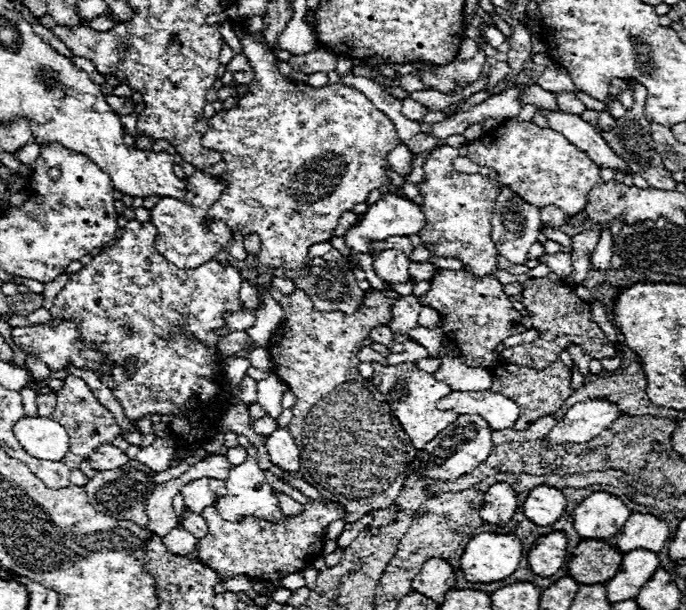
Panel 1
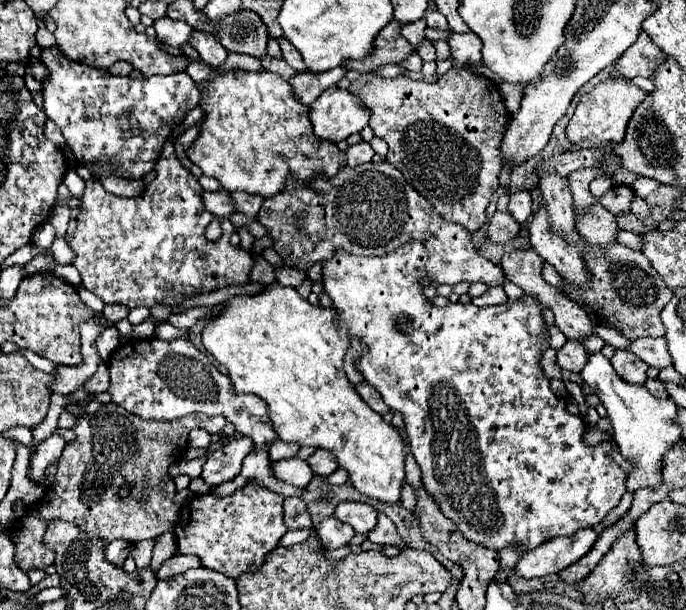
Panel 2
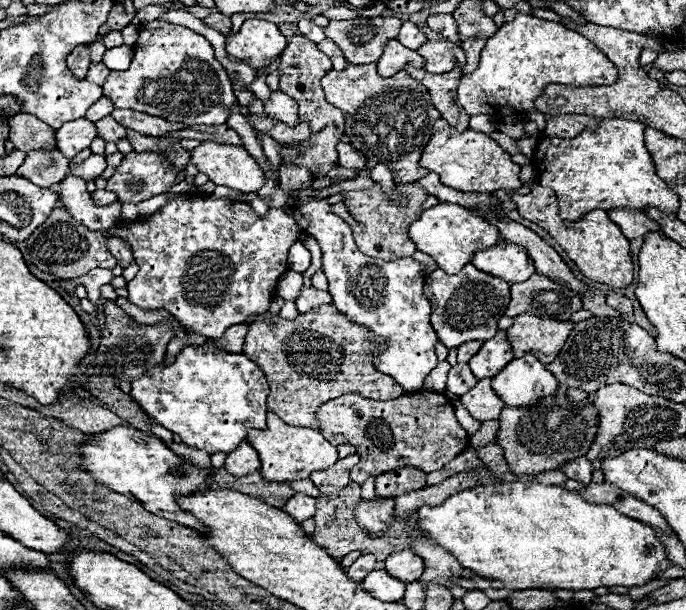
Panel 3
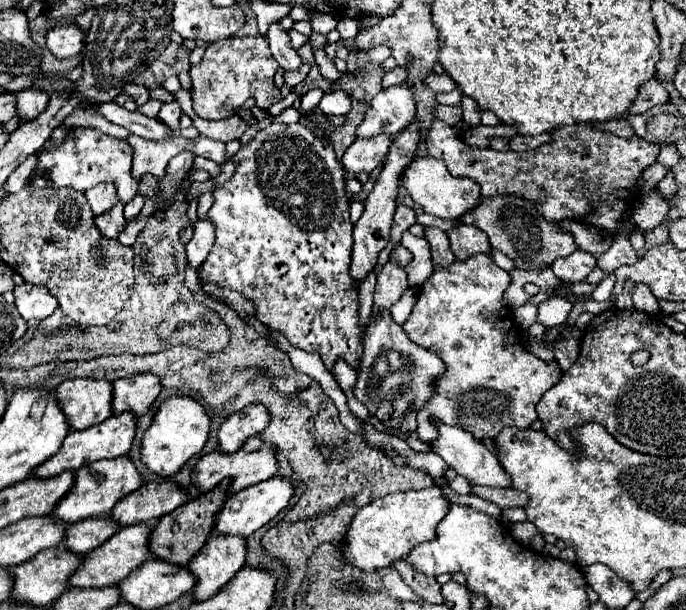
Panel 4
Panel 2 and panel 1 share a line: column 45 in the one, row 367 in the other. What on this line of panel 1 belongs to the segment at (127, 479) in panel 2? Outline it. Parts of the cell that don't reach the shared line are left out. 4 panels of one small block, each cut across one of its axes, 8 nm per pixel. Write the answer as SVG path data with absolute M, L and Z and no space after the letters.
M562 360L552 362L544 370L536 370L530 366L516 366L510 362L500 362L490 372L494 378L490 390L498 392L498 394L506 394L508 398L514 398L514 402L518 402L518 406L520 406L520 418L514 424L516 430L526 430L530 426L530 422L536 422L538 418L542 418L542 414L544 416L554 414L564 404L564 400L568 400L570 394L574 392L570 386L572 384L572 372Z

